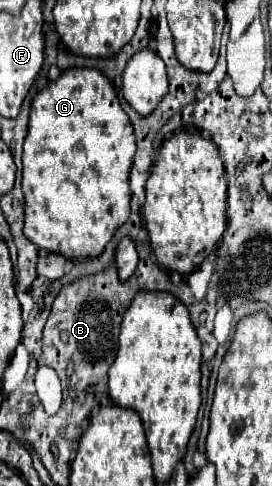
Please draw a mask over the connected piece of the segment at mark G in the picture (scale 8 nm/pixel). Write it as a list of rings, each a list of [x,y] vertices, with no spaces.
[[[69,69],[63,71],[61,77],[53,83],[49,83],[43,91],[39,91],[31,103],[31,119],[29,119],[29,133],[23,145],[23,193],[25,193],[25,219],[23,219],[23,235],[37,245],[43,251],[49,253],[59,253],[65,259],[97,259],[103,251],[105,245],[111,241],[115,235],[117,227],[127,221],[129,213],[129,201],[131,201],[131,189],[129,189],[129,171],[133,167],[133,157],[135,157],[135,135],[133,127],[129,123],[129,117],[119,105],[117,91],[111,85],[111,81],[97,69]]]

